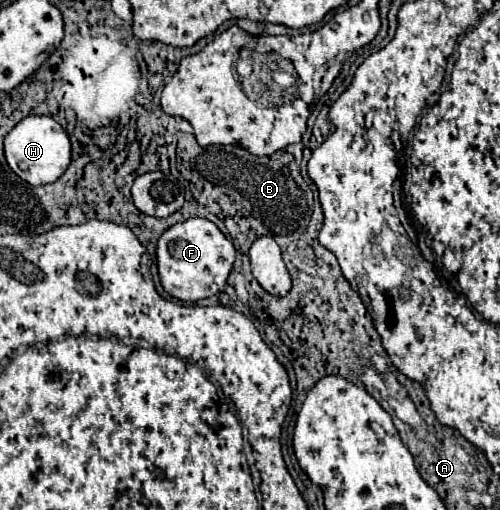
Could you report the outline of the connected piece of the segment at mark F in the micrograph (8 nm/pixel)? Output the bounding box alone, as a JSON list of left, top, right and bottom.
[156,218,236,302]

